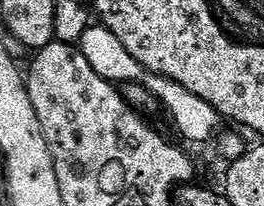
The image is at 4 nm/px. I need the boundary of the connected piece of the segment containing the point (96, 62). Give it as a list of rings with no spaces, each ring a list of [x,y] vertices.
[[[89,26],[78,47],[89,60],[90,67],[93,67],[94,71],[97,71],[98,75],[107,81],[142,84],[162,107],[165,106],[168,109],[175,119],[174,123],[177,129],[184,138],[190,141],[206,141],[217,131],[218,125],[221,125],[220,114],[214,111],[208,103],[186,90],[186,87],[182,87],[181,84],[144,70],[141,64],[126,50],[126,47],[119,42],[118,37],[104,26]]]

